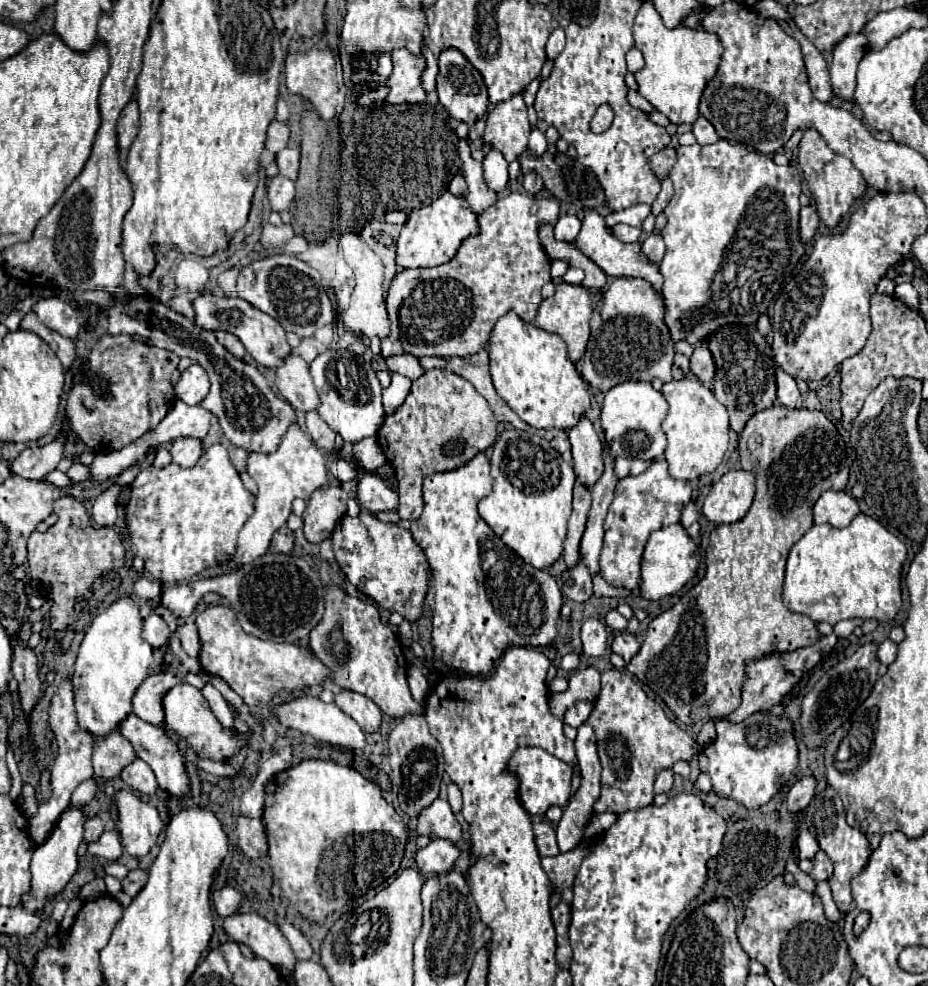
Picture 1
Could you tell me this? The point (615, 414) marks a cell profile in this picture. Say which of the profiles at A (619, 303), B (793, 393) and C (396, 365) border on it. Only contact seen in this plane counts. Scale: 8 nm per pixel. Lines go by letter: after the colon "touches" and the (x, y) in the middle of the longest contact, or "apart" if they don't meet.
A: touches (626, 381)
B: apart
C: apart

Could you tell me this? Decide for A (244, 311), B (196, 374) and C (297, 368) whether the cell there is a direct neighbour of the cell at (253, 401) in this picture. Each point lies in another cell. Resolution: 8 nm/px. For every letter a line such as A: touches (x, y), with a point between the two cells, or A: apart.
A: touches (202, 327)
B: touches (207, 376)
C: touches (285, 399)

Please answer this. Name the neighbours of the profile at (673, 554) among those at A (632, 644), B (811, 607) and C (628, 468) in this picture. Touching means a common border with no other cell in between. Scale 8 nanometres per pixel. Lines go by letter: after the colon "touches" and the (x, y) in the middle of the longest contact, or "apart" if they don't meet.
A: apart
B: apart
C: apart

